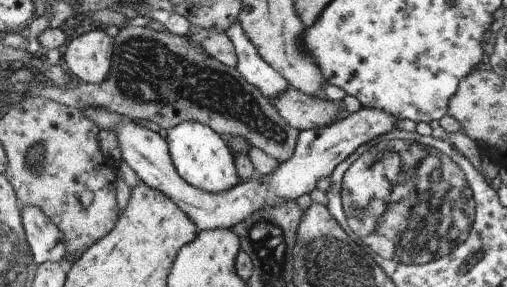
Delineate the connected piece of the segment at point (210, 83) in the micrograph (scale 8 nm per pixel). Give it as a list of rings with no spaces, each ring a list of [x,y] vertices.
[[[125,26],[113,37],[111,67],[105,81],[101,83],[84,84],[79,88],[65,89],[63,87],[32,86],[25,91],[25,98],[34,96],[51,99],[55,103],[75,107],[81,111],[91,107],[103,107],[107,112],[115,111],[117,115],[129,120],[140,119],[151,121],[161,129],[170,129],[181,121],[197,121],[207,125],[217,135],[228,138],[240,136],[252,147],[260,149],[277,162],[285,162],[294,151],[298,132],[288,127],[279,115],[271,108],[269,99],[257,89],[247,84],[243,77],[233,67],[222,65],[219,61],[207,56],[204,52],[191,47],[185,36],[177,36],[170,32],[153,31],[148,27]]]

